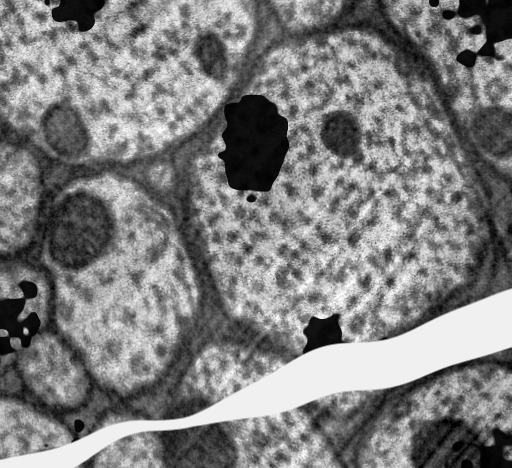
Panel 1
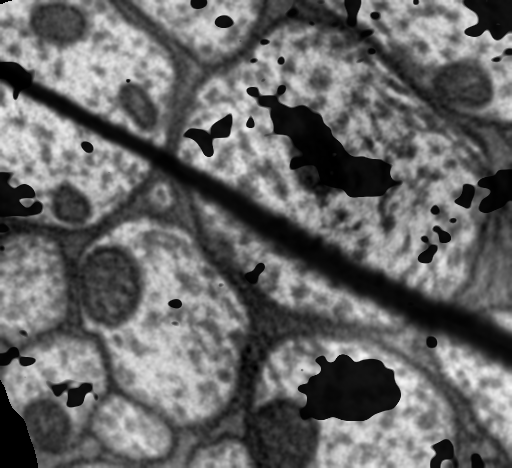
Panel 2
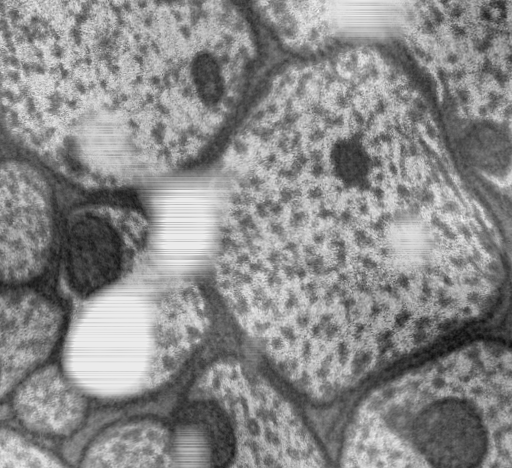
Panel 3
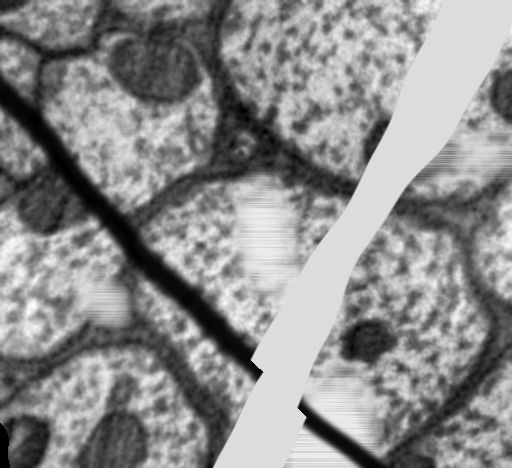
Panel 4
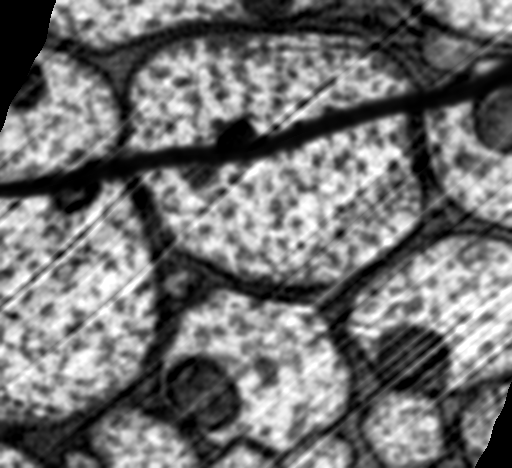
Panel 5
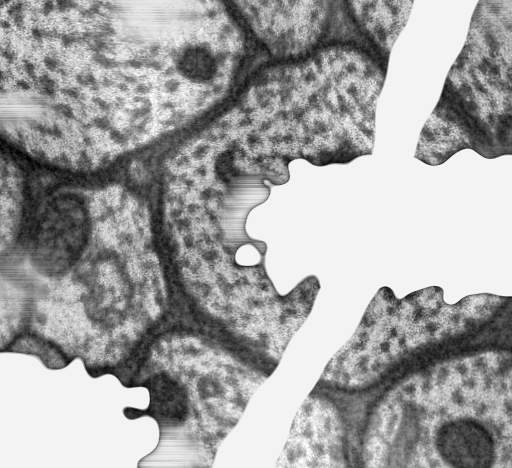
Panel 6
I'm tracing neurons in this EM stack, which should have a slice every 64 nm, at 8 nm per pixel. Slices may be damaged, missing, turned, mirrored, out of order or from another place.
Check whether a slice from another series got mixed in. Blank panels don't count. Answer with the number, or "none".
none

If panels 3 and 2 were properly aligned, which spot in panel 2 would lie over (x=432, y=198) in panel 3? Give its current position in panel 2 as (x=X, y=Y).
(x=417, y=148)

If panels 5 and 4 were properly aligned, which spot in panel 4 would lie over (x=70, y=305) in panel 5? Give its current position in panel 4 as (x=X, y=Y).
(x=311, y=47)

